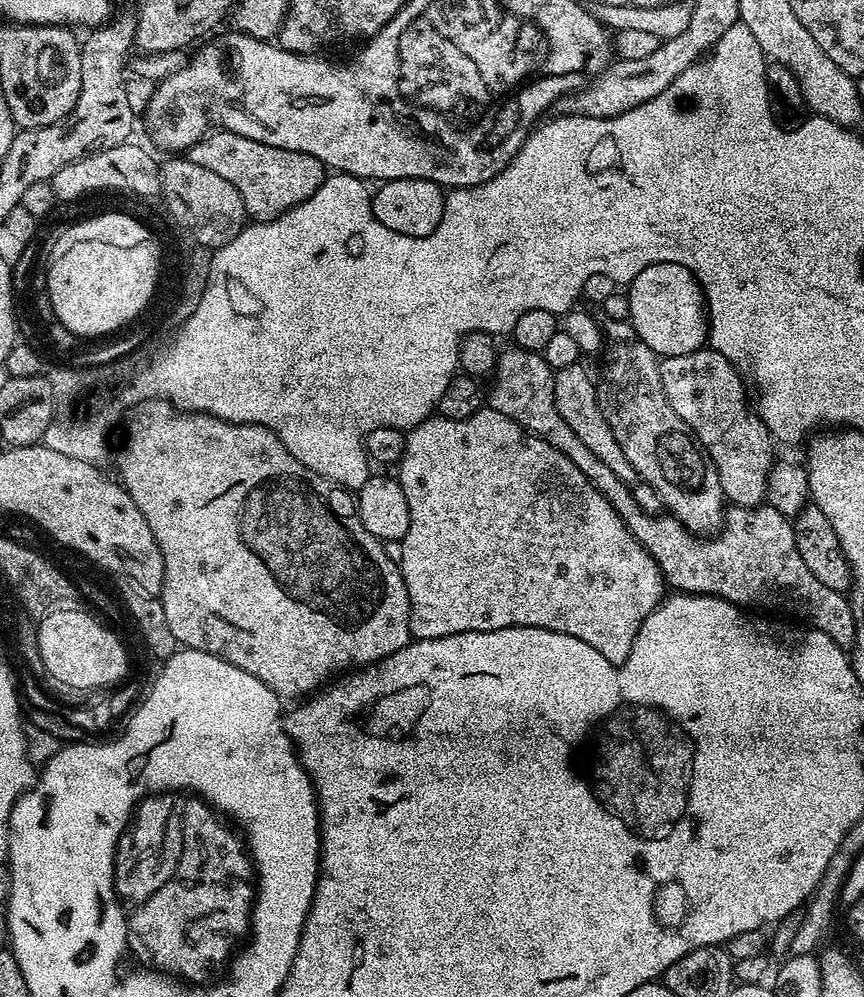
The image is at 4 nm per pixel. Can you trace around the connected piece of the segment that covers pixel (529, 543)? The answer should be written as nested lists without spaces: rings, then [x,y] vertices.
[[[481,410],[464,420],[447,420],[436,414],[423,420],[405,435],[404,452],[398,461],[399,468],[398,479],[410,506],[410,526],[398,544],[398,563],[412,607],[410,632],[415,639],[429,640],[463,632],[489,632],[514,627],[541,628],[558,634],[570,634],[570,638],[586,642],[586,646],[598,650],[598,654],[602,654],[602,658],[612,664],[620,664],[630,654],[642,622],[665,599],[664,574],[650,553],[620,521],[620,515],[612,509],[608,499],[558,449],[500,412]]]

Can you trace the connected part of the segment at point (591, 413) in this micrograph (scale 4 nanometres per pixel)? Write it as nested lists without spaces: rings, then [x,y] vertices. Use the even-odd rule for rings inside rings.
[[[577,362],[565,368],[555,369],[552,377],[554,406],[562,416],[562,422],[566,422],[566,426],[574,432],[578,442],[582,442],[582,446],[590,450],[590,454],[594,454],[603,464],[610,466],[610,470],[614,470],[614,474],[623,484],[635,485],[638,480],[636,471],[630,466],[630,462],[626,462],[626,456],[622,454],[622,446],[618,446],[610,426],[604,421],[600,404],[596,401],[596,385],[593,377],[590,378],[584,373],[582,365],[583,363]]]

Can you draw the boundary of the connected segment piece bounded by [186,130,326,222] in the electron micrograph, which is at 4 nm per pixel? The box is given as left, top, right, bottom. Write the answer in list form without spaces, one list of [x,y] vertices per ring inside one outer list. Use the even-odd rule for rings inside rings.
[[[223,130],[209,132],[188,149],[186,156],[219,177],[226,178],[241,194],[247,215],[256,222],[277,220],[283,212],[306,202],[326,178],[323,162],[310,154],[270,146],[266,142],[254,142],[250,138],[242,138],[242,134]]]

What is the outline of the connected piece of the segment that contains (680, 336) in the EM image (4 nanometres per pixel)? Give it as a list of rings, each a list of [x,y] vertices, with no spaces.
[[[662,262],[661,264],[651,264],[642,270],[632,283],[627,285],[626,295],[630,302],[630,325],[634,331],[635,339],[641,340],[650,350],[654,350],[657,357],[681,356],[690,354],[701,347],[706,340],[706,305],[704,293],[700,291],[700,284],[696,280],[696,275],[686,266],[681,264],[671,264]]]

